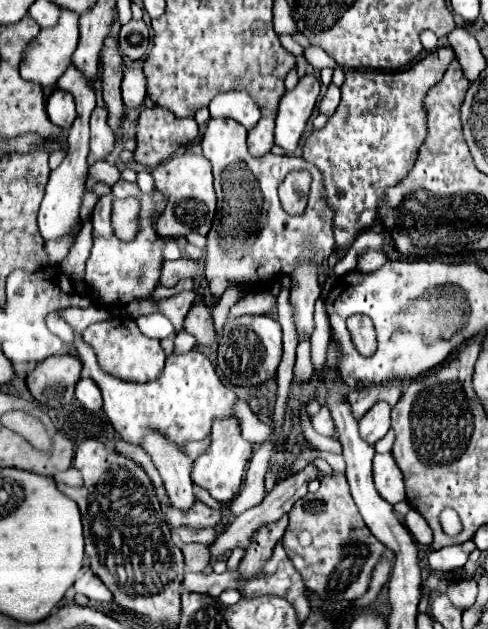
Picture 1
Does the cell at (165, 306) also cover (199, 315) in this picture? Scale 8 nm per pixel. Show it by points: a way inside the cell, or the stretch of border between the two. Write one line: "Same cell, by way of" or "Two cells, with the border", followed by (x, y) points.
Two cells, with the border (183, 330), (184, 319), (186, 318), (186, 315), (188, 314), (190, 307), (192, 307), (194, 301), (196, 300), (196, 297), (199, 294)

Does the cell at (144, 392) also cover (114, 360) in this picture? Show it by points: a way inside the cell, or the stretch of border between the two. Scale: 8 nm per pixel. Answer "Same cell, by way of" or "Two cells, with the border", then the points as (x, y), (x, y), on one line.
Two cells, with the border (81, 335), (82, 339), (92, 346), (100, 369), (124, 381), (147, 383), (148, 381), (156, 380), (164, 368), (167, 357)

